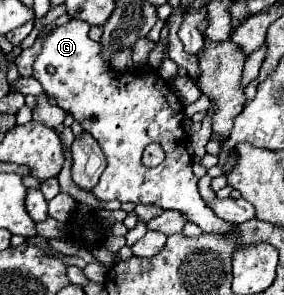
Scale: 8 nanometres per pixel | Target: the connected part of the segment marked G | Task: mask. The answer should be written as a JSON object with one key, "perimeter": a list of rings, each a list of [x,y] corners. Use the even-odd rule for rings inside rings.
{"perimeter":[[[71,19],[69,23],[55,27],[45,39],[43,39],[43,49],[37,55],[33,63],[33,77],[43,85],[43,91],[47,97],[55,99],[55,103],[73,115],[73,119],[83,127],[83,131],[91,133],[93,139],[101,145],[105,157],[107,157],[107,167],[93,189],[93,193],[103,199],[103,201],[121,201],[121,203],[143,203],[143,205],[157,205],[161,209],[171,209],[179,211],[181,215],[187,217],[187,221],[195,223],[203,233],[211,235],[235,235],[239,229],[233,223],[227,223],[213,215],[213,211],[207,207],[203,197],[197,191],[197,177],[191,171],[191,157],[185,151],[185,141],[187,135],[181,127],[183,121],[183,107],[173,93],[171,85],[155,71],[143,69],[139,73],[117,73],[105,63],[101,57],[101,45],[97,41],[89,39],[89,25],[77,19]],[[53,65],[55,73],[47,73],[45,67]],[[145,143],[159,143],[165,151],[165,159],[157,167],[145,167],[141,163],[141,153],[145,149]]]}

